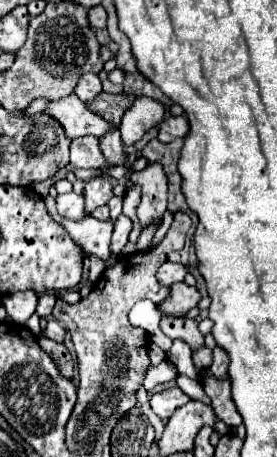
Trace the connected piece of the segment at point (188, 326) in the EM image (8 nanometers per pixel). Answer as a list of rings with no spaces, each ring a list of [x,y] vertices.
[[[163,316],[163,318],[161,318],[161,330],[163,330],[163,334],[169,336],[171,340],[175,340],[175,338],[185,340],[193,350],[203,344],[203,334],[199,332],[195,320]]]

